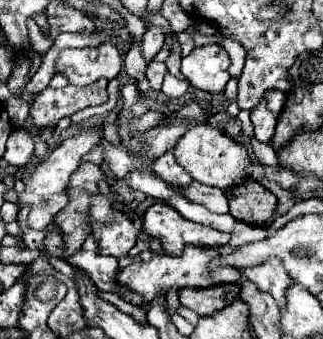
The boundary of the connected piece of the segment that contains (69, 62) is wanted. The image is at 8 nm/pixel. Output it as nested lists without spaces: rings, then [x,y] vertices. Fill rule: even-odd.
[[[106,42],[96,48],[64,50],[56,62],[56,70],[74,86],[88,86],[98,78],[114,80],[120,74],[122,60],[114,44]]]

